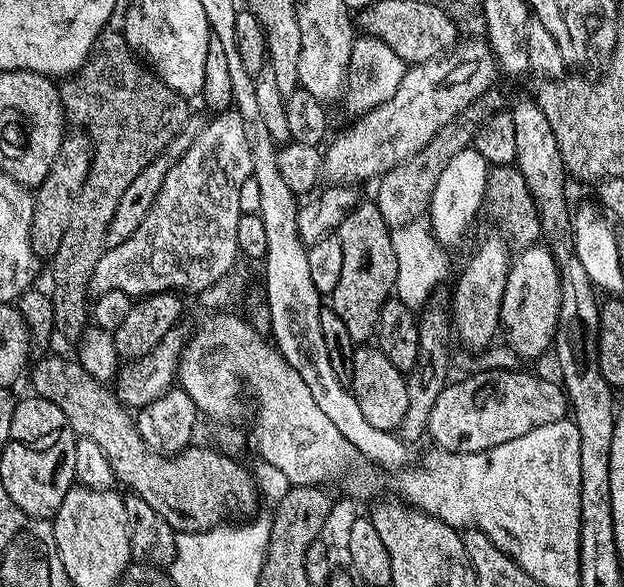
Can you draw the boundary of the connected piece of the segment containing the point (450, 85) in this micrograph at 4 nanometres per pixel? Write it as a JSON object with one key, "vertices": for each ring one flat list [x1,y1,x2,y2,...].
{"vertices":[[483,38,463,43,464,40,447,55,409,66,402,77,402,85,398,85,390,101,382,101,382,105,365,111,353,122,356,123,353,127,345,129,344,135,333,138,323,148,325,184,361,185,367,179,379,180,381,175,394,169,394,165,418,153,442,125,454,121,475,99,488,92,498,76,496,54]]}

